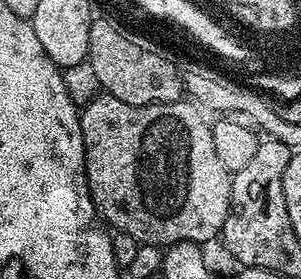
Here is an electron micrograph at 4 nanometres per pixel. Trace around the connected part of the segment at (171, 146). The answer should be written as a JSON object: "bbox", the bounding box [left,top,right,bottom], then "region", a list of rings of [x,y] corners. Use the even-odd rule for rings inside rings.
{"bbox":[80,94,232,246],"region":[[[99,94],[93,100],[89,100],[80,108],[80,130],[84,138],[84,154],[86,155],[86,181],[90,184],[90,197],[94,203],[99,217],[111,229],[119,232],[132,234],[139,245],[152,244],[155,246],[169,246],[176,242],[196,242],[205,245],[206,240],[210,240],[221,233],[224,222],[228,218],[230,209],[230,182],[232,173],[224,170],[224,165],[216,154],[216,149],[212,143],[212,130],[208,123],[207,117],[193,103],[175,102],[173,104],[149,104],[148,106],[132,106],[120,102],[120,98]]]}

